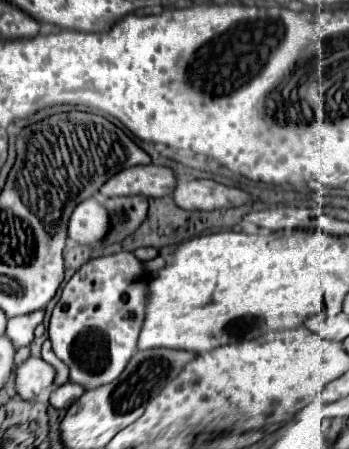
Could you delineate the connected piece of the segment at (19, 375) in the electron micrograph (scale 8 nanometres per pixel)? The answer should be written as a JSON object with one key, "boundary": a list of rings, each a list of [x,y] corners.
{"boundary":[[[28,358],[16,370],[16,392],[24,400],[34,400],[42,390],[54,386],[54,368],[42,358]]]}

